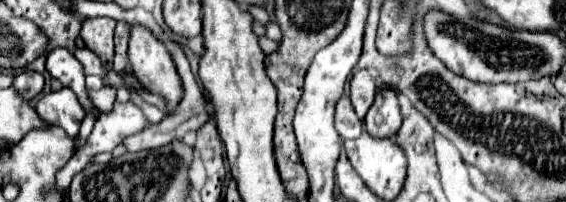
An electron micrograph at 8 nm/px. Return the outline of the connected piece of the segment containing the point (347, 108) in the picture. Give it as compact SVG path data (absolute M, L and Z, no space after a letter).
M341 96L337 106L335 106L335 130L345 140L355 140L363 132L361 120L357 118L357 114L355 114L355 110L351 106L351 100L347 96Z

